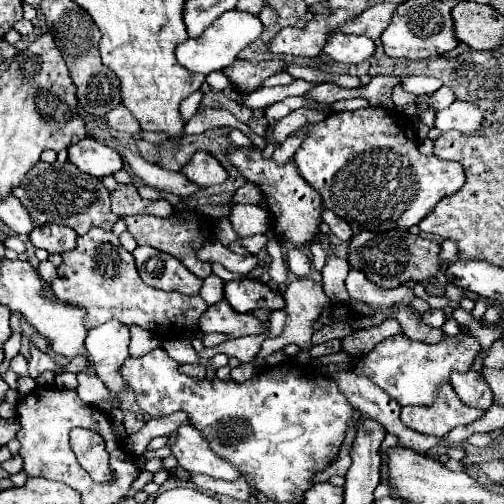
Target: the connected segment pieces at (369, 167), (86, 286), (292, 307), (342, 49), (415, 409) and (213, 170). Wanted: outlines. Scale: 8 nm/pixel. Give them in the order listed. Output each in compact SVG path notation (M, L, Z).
M380 106L336 112L310 128L308 136L292 158L300 176L320 192L324 206L344 218L354 232L382 232L388 228L408 230L410 226L420 224L420 220L424 220L434 210L438 200L458 192L466 182L462 166L458 162L440 160L434 154L420 154L414 126L404 121L396 112Z
M90 228L90 232L86 232L84 236L78 236L76 248L72 252L64 252L62 258L64 258L64 262L58 266L58 274L52 280L50 288L54 290L54 294L60 300L84 306L88 310L86 328L92 328L92 326L104 324L110 318L116 318L126 326L138 324L144 330L150 330L154 334L164 334L164 332L172 330L172 336L176 336L178 330L198 330L198 318L208 308L200 296L184 296L180 292L162 292L162 290L156 290L152 286L144 284L142 278L138 276L134 256L130 252L126 252L126 248L122 248L120 238L112 230Z
M296 278L292 284L288 284L286 292L284 292L284 300L286 300L286 314L288 314L288 320L286 320L286 326L284 326L284 332L278 336L278 338L267 338L262 344L262 350L258 352L256 356L256 370L262 370L266 368L266 358L278 350L282 350L286 344L298 344L302 348L310 348L310 336L312 336L312 322L322 314L322 310L326 306L330 306L330 300L328 296L324 294L322 286L316 284L314 280L310 278Z
M334 32L326 46L324 52L334 58L336 62L344 62L344 64L354 64L354 62L362 62L366 58L370 58L374 54L374 40L368 36L360 36L360 34L340 34Z
M446 384L440 390L440 396L434 406L404 406L402 408L402 422L422 434L430 436L446 436L452 428L460 424L472 424L484 412L476 408L468 408L460 402L456 392Z
M196 152L180 170L190 182L198 186L212 186L222 184L226 180L226 170L220 166L216 158L212 158L208 152Z

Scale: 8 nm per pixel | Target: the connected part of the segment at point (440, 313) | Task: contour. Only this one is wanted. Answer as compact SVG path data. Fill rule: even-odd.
M430 308L430 310L426 310L426 312L422 314L422 318L424 318L424 322L430 324L432 328L442 328L442 324L446 322L446 314L444 314L444 310L440 310L440 308Z

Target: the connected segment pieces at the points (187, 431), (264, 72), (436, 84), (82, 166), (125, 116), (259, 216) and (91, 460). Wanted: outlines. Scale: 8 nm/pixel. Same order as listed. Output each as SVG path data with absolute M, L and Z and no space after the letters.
M184 424L178 428L178 440L172 446L172 454L178 460L178 466L192 474L208 474L216 480L238 480L240 472L228 460L216 456L200 430Z
M240 60L232 64L230 68L224 68L222 72L228 76L232 84L236 84L238 92L246 92L246 90L260 88L266 78L270 78L272 74L284 72L284 70L286 70L284 60L264 60L264 62Z
M408 76L402 80L402 88L410 94L434 94L442 86L440 80L430 76Z
M84 138L68 148L68 160L78 166L80 172L92 176L106 176L124 166L120 154L106 144L100 144L92 138Z
M118 106L114 108L112 112L106 114L106 122L112 130L118 130L118 132L124 132L128 136L134 136L134 134L140 134L140 122L132 116L132 112L126 108L126 106Z
M236 204L230 210L230 222L236 230L238 236L246 238L258 232L266 232L268 230L268 212L260 206L254 204Z
M76 428L70 432L70 444L78 462L90 472L96 482L110 480L108 454L104 450L104 440L98 436L98 432Z

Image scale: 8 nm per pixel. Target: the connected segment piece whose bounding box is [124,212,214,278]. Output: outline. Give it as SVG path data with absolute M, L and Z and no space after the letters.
M176 212L168 218L156 218L156 216L142 214L142 216L124 216L124 220L128 226L128 232L136 238L136 242L140 246L148 244L156 250L162 250L162 252L178 258L198 278L206 278L212 274L210 264L200 262L200 258L196 256L196 248L202 248L204 242L214 236L214 220L208 214L204 214L204 212L180 212L178 214Z

